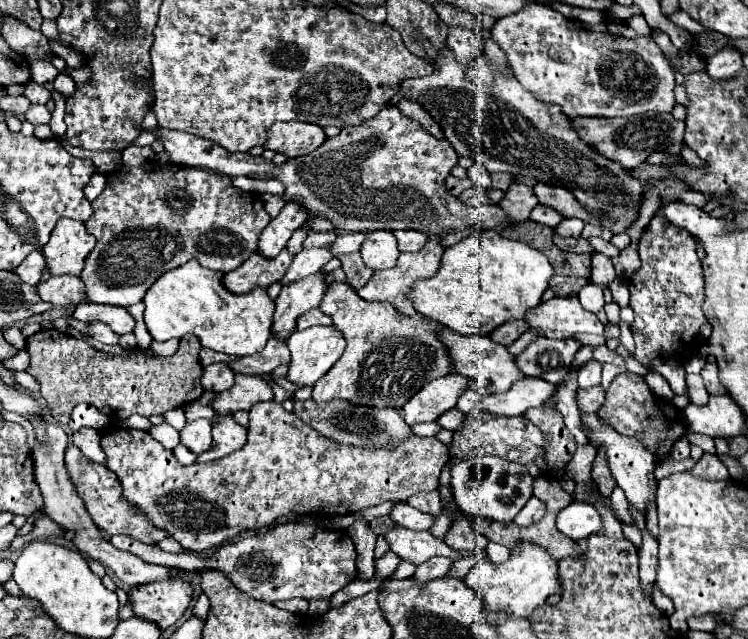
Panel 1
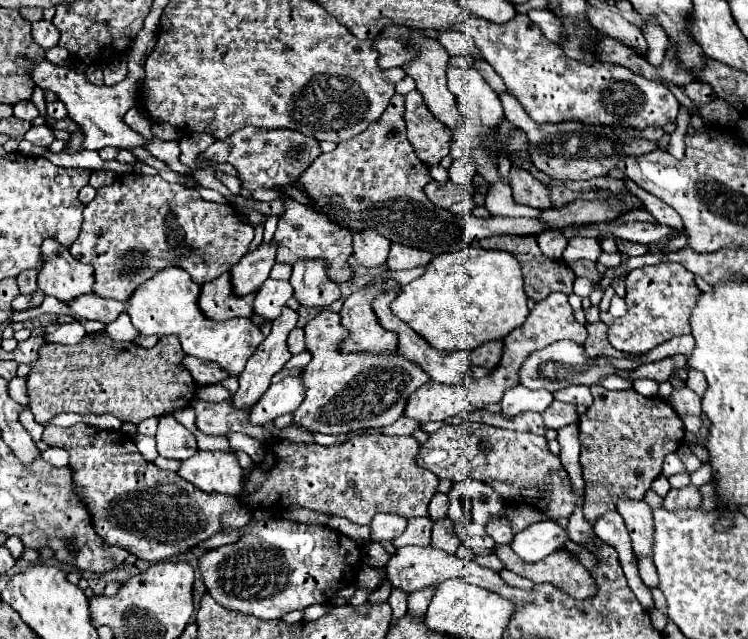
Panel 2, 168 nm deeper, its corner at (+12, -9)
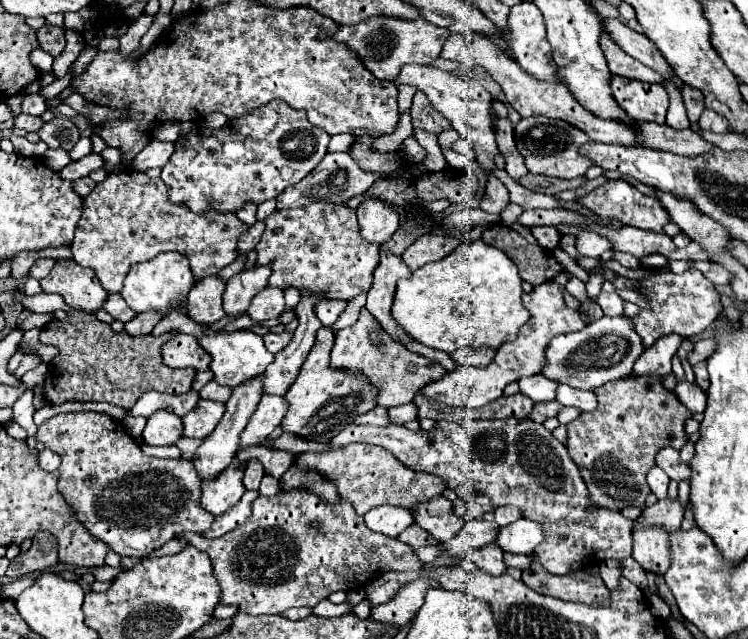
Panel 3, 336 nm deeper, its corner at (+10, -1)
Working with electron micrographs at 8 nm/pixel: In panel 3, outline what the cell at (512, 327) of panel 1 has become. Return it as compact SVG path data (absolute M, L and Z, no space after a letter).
M464 347L464 349L458 349L454 351L450 357L460 365L460 367L488 367L490 361L494 359L496 351L494 349L470 349L470 347Z

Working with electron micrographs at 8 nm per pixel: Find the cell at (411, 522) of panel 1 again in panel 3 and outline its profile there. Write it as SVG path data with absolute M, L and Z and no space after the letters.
M374 507L370 513L364 515L366 527L374 533L382 533L386 537L398 537L406 527L414 523L414 517L404 507Z

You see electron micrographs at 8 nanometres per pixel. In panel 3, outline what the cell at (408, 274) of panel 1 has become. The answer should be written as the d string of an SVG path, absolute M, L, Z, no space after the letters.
M368 309L360 313L360 319L352 327L346 327L336 333L336 343L330 351L330 357L332 357L330 367L362 373L370 381L370 385L378 389L376 407L384 407L384 409L410 403L424 385L438 381L446 375L446 369L438 361L430 361L422 355L414 355L404 345L396 343L390 335L386 335L386 331L368 313Z

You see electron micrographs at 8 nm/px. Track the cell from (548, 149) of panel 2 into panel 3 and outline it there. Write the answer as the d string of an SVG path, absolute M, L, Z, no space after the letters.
M526 117L520 119L514 127L514 141L516 149L526 161L526 169L534 175L548 175L558 179L574 179L576 175L582 177L588 167L592 165L590 159L578 153L578 147L588 143L588 135L584 135L580 129L572 127L566 121L550 119L550 117Z

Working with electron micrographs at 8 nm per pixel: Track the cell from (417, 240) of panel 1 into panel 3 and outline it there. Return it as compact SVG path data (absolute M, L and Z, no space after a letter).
M422 235L420 239L416 239L416 243L412 243L412 245L404 251L402 259L404 259L404 263L406 263L412 271L416 271L416 269L424 267L426 263L444 259L444 257L450 255L458 245L460 245L460 241L454 239L454 237Z

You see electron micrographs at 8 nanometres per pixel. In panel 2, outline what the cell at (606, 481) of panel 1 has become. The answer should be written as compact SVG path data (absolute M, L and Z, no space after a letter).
M600 385L590 387L594 395L592 407L580 417L580 463L586 483L584 491L584 517L594 523L602 513L616 509L620 497L642 499L650 489L650 483L660 475L662 461L668 453L674 453L682 445L682 421L676 411L660 397L644 397L634 389L608 391Z

